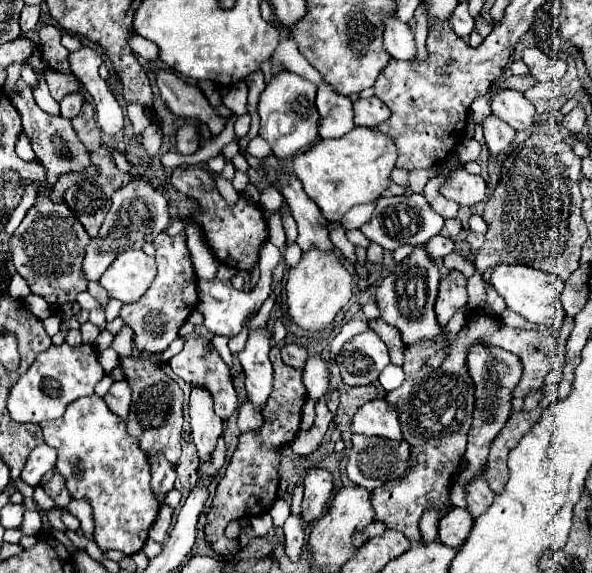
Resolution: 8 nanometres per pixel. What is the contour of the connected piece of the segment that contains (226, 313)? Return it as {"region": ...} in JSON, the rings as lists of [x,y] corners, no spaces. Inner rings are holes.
{"region":[[[265,243],[261,249],[261,277],[255,285],[253,291],[245,293],[245,291],[235,291],[235,287],[231,285],[231,281],[221,281],[221,279],[197,279],[197,295],[199,295],[199,303],[197,303],[197,311],[201,311],[203,315],[203,325],[213,331],[215,335],[225,335],[225,337],[233,337],[241,331],[243,321],[255,313],[263,301],[269,297],[271,293],[271,281],[273,281],[273,271],[277,267],[277,263],[281,261],[281,253],[273,243]]]}

